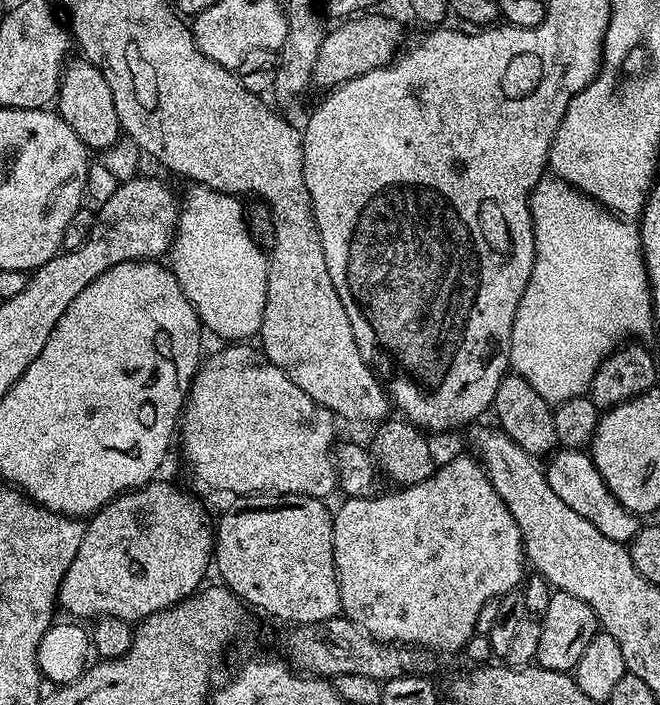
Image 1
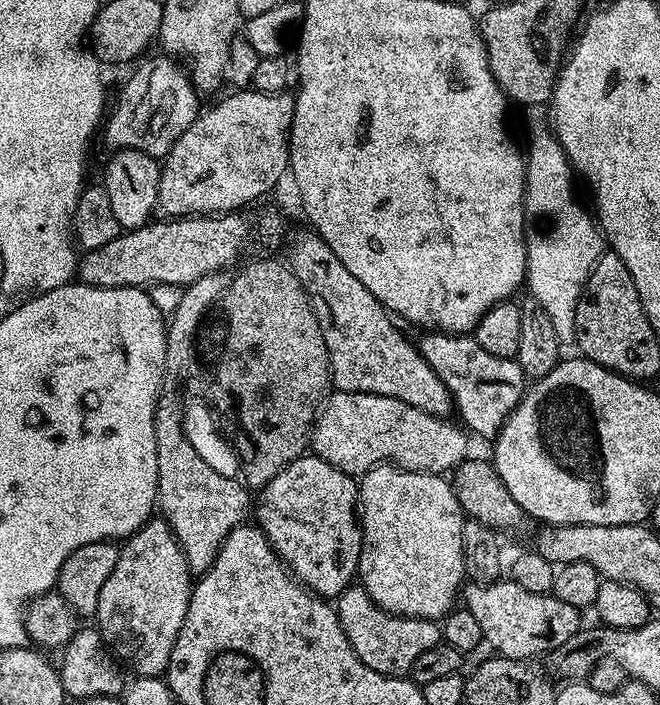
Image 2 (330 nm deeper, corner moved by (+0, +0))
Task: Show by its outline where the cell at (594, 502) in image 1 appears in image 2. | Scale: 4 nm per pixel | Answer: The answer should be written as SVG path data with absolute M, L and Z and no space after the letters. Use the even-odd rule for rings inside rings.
M428 330L418 340L422 358L450 390L455 411L469 433L494 438L526 391L526 377L515 358L495 356L478 346L475 335ZM464 419L464 420L463 420Z

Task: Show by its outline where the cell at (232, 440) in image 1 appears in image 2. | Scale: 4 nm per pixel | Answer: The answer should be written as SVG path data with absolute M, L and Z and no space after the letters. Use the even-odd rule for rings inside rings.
M333 391L312 426L310 448L330 466L359 478L380 464L395 464L411 472L448 474L469 455L469 433L459 423L437 418L402 402L365 392Z

